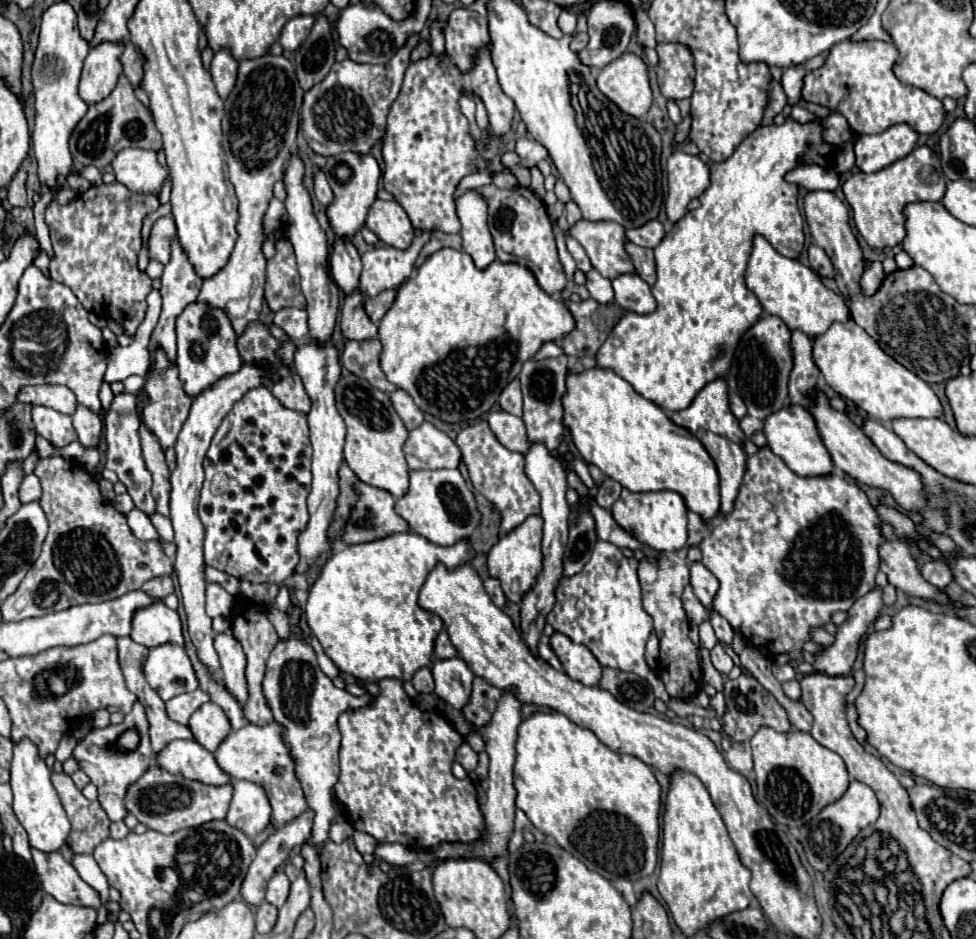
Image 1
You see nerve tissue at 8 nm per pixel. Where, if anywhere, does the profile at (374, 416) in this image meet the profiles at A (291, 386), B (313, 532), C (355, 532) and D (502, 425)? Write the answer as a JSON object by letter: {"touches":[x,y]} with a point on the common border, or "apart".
{"A":"apart","B":{"touches":[340,415]},"C":{"touches":[377,488]},"D":"apart"}

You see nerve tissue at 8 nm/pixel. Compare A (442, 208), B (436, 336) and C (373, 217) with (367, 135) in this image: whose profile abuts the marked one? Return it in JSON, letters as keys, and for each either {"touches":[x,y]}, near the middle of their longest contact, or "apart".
{"A":{"touches":[394,100]},"B":"apart","C":"apart"}

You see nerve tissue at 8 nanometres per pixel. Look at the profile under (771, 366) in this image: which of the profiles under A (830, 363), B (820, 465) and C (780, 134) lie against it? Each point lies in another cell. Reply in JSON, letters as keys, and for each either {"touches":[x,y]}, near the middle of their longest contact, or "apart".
{"A":"apart","B":{"touches":[770,414]},"C":{"touches":[738,343]}}

